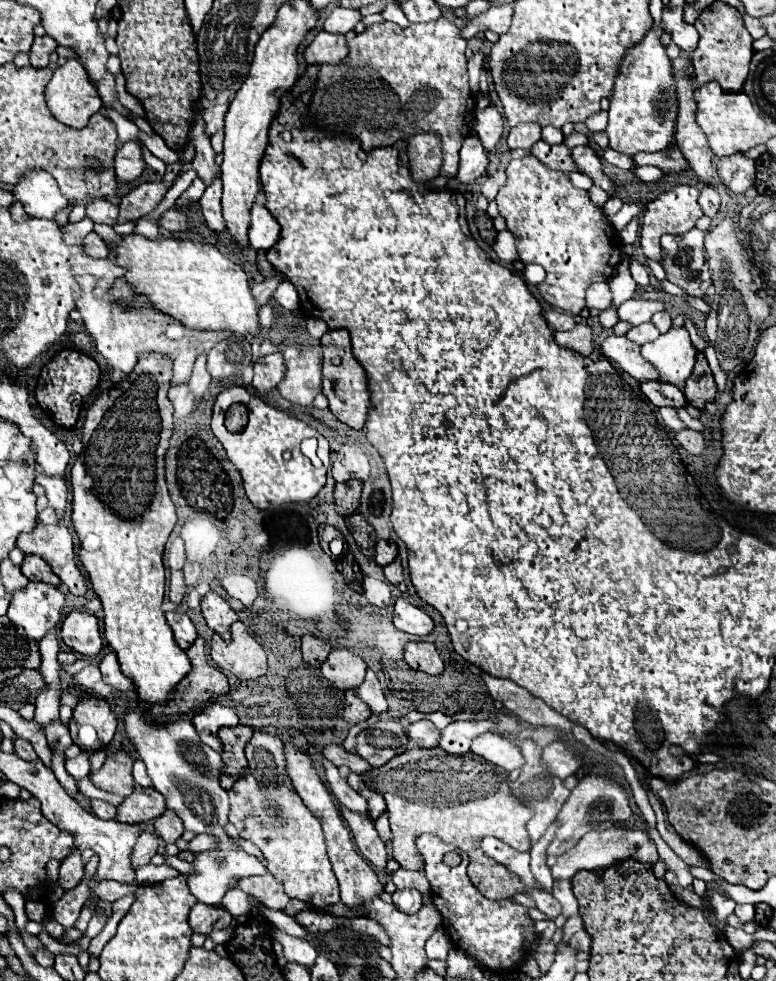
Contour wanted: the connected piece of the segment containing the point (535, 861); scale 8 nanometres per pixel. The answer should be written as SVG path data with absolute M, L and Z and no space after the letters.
M553 822L551 826L549 826L549 830L543 834L543 838L531 848L531 872L533 872L533 876L535 876L535 880L539 882L539 884L543 884L543 888L547 890L547 892L551 892L553 890L553 876L551 876L551 870L547 868L547 864L545 864L545 854L543 854L543 848L547 846L547 840L551 840L551 832L555 832L555 824L557 822Z

